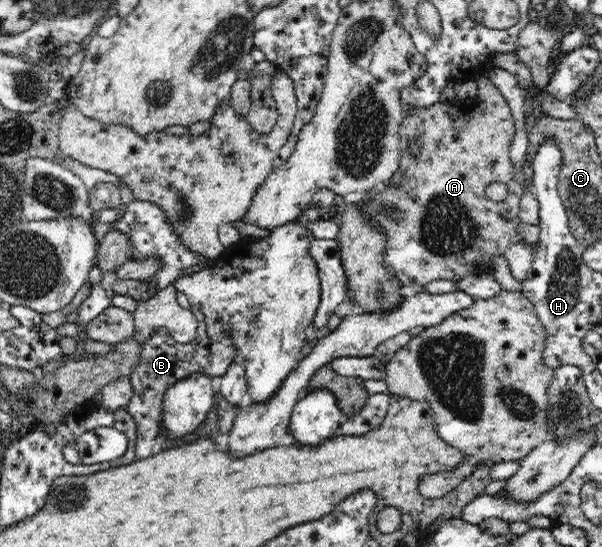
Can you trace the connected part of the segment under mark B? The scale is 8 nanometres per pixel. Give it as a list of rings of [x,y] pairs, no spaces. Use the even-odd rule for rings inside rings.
[[[166,327],[158,328],[152,336],[142,342],[138,366],[130,374],[130,382],[133,388],[132,398],[124,406],[128,414],[133,418],[137,428],[135,444],[135,460],[148,458],[154,450],[160,435],[160,422],[162,422],[162,396],[175,382],[189,377],[192,373],[202,373],[208,377],[222,376],[234,360],[241,359],[238,348],[231,343],[210,343],[210,354],[199,351],[197,340],[181,344],[172,338]]]

